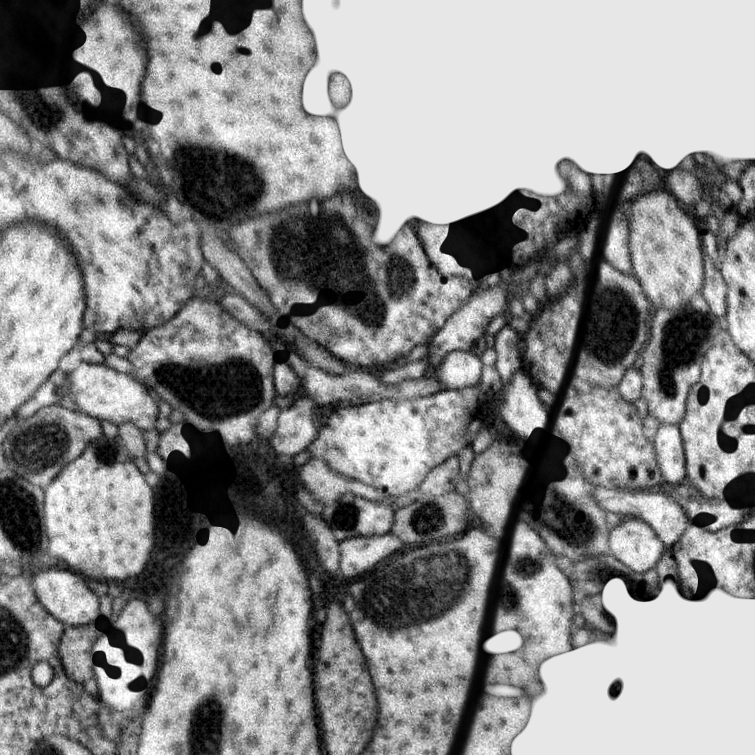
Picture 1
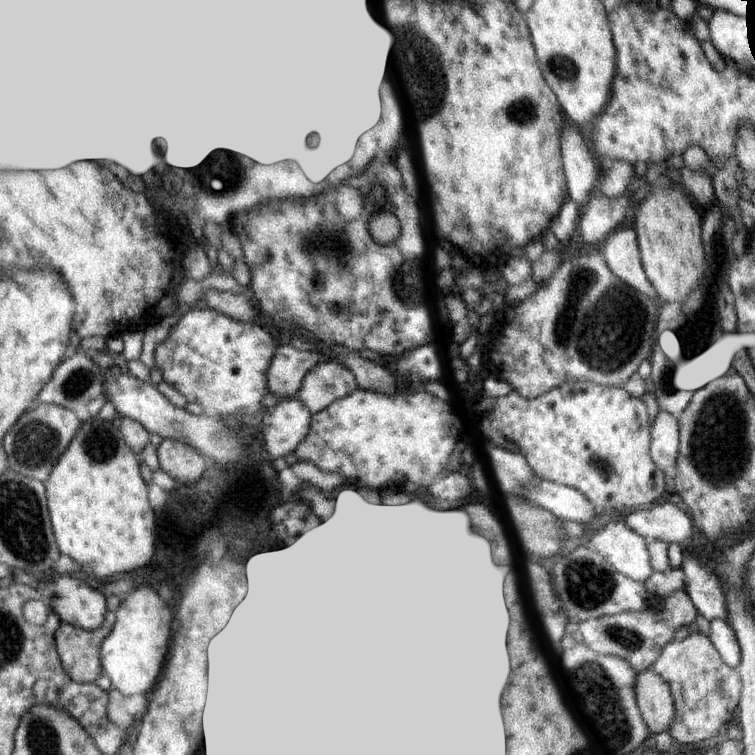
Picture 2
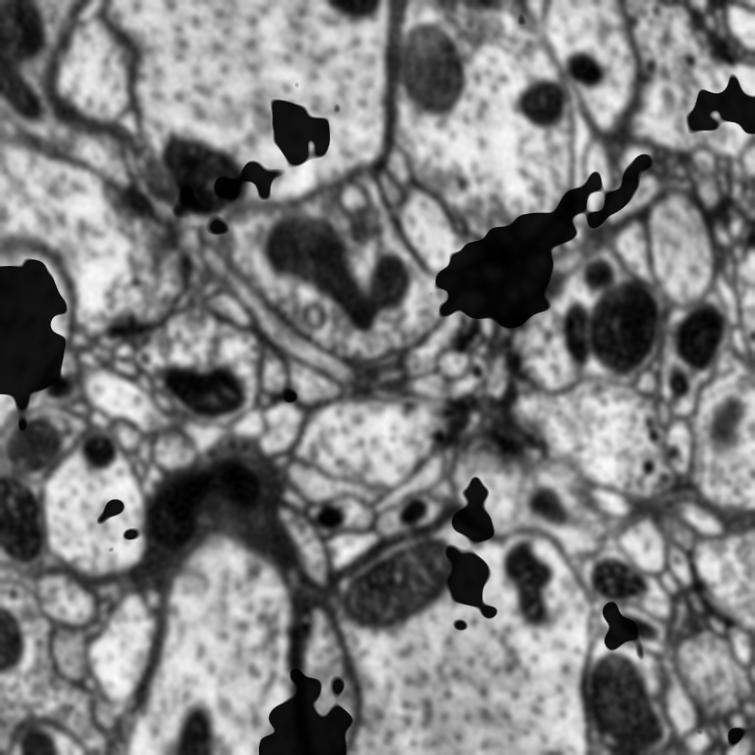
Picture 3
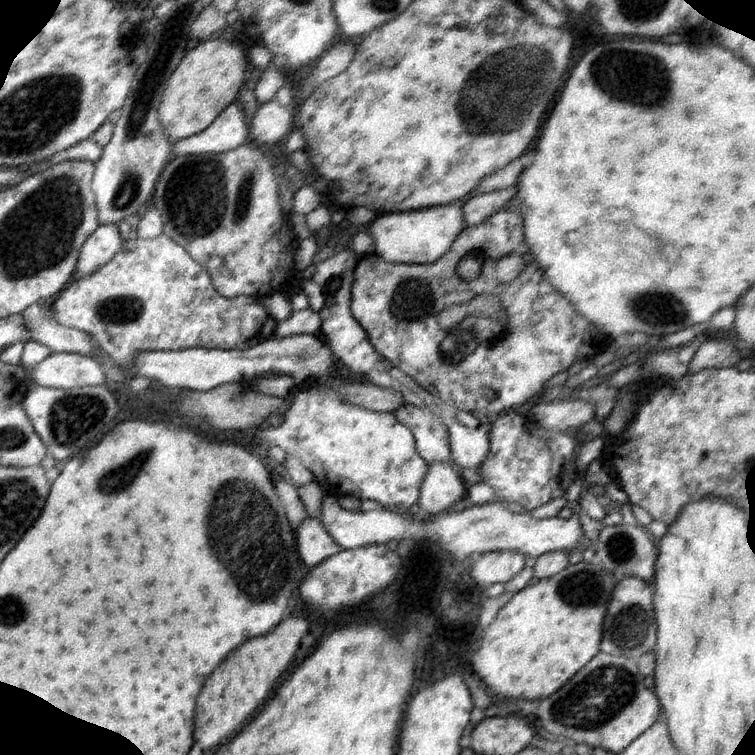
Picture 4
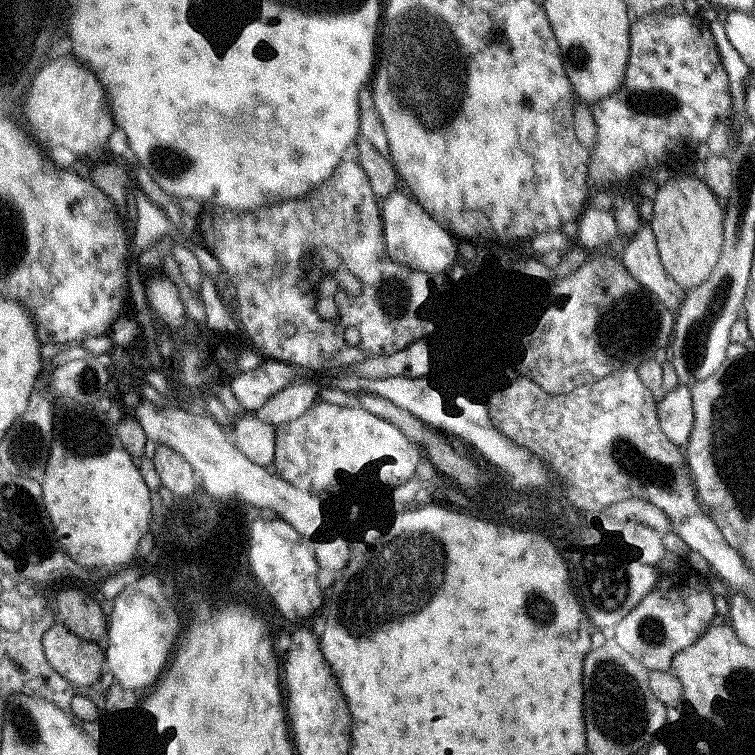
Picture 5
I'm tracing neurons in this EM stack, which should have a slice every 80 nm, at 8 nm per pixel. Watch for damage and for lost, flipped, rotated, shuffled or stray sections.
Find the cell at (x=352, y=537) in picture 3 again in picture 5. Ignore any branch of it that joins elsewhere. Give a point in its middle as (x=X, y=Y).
(x=332, y=549)

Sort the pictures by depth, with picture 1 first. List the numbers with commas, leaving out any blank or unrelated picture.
1, 3, 2, 4, 5

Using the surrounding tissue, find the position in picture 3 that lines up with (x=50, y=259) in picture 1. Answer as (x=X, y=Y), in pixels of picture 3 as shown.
(x=47, y=258)

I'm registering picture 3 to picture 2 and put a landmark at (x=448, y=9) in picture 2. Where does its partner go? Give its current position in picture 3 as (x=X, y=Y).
(x=466, y=4)

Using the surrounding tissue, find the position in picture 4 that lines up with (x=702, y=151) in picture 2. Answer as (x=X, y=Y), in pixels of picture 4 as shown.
(x=222, y=0)

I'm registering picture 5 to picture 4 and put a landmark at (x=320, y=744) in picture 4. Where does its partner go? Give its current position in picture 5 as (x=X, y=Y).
(x=222, y=714)

